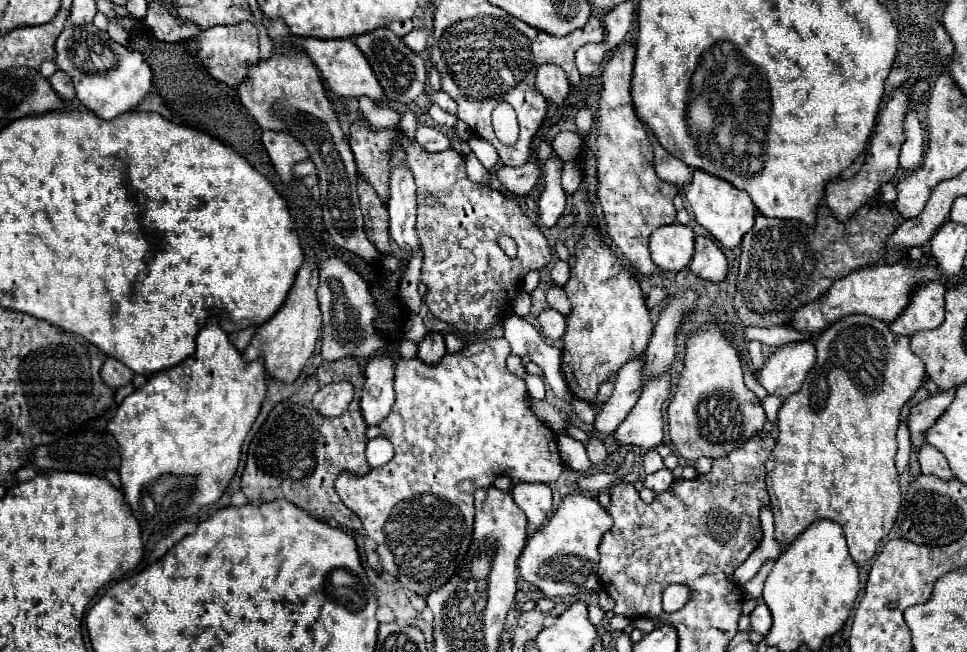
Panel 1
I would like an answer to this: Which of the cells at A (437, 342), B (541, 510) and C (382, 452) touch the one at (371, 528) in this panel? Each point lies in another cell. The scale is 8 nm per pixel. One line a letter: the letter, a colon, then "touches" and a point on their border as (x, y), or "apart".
A: touches (432, 363)
B: touches (533, 481)
C: touches (393, 455)

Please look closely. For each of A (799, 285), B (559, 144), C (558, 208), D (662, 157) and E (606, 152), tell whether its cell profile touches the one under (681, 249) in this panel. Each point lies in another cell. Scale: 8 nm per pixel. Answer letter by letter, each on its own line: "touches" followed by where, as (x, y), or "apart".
A: apart
B: apart
C: apart
D: apart
E: touches (648, 244)

